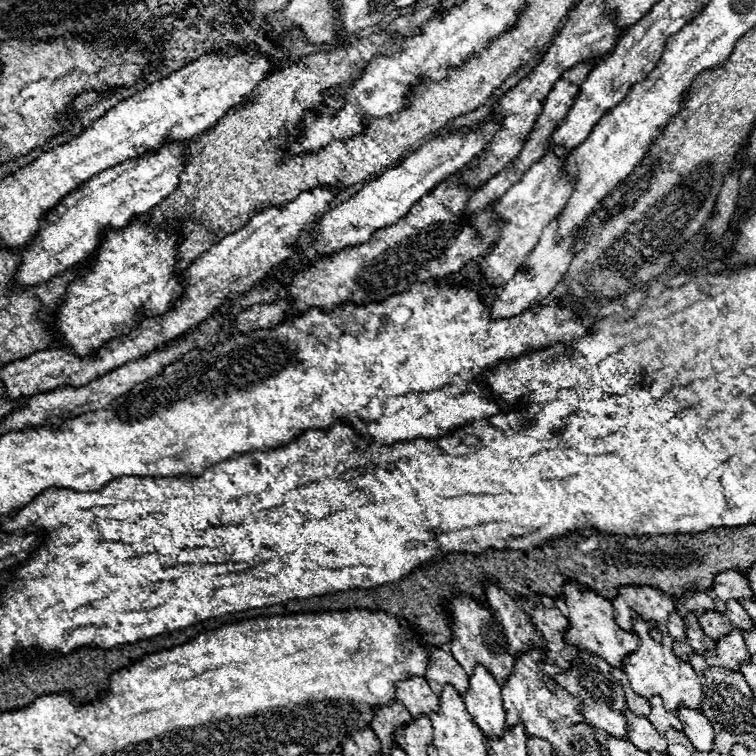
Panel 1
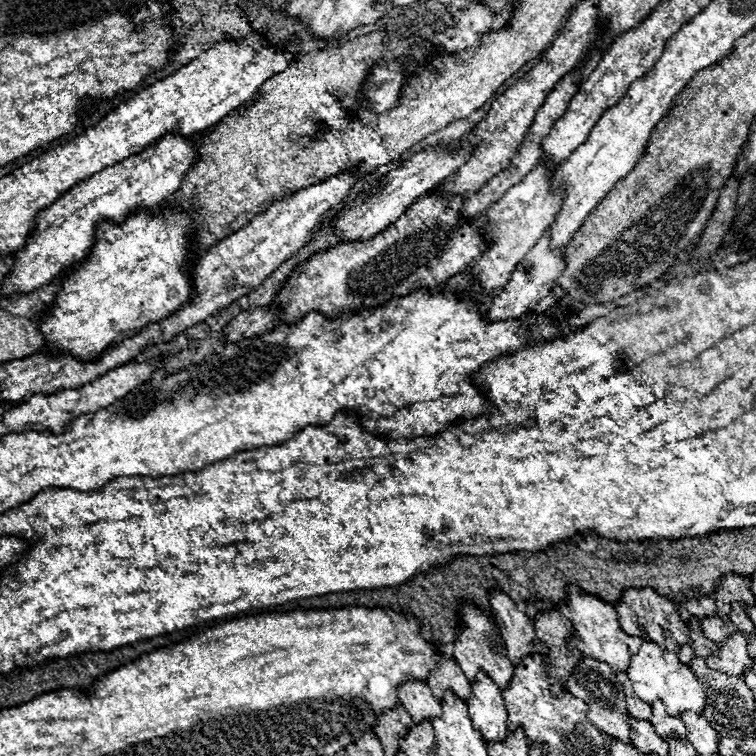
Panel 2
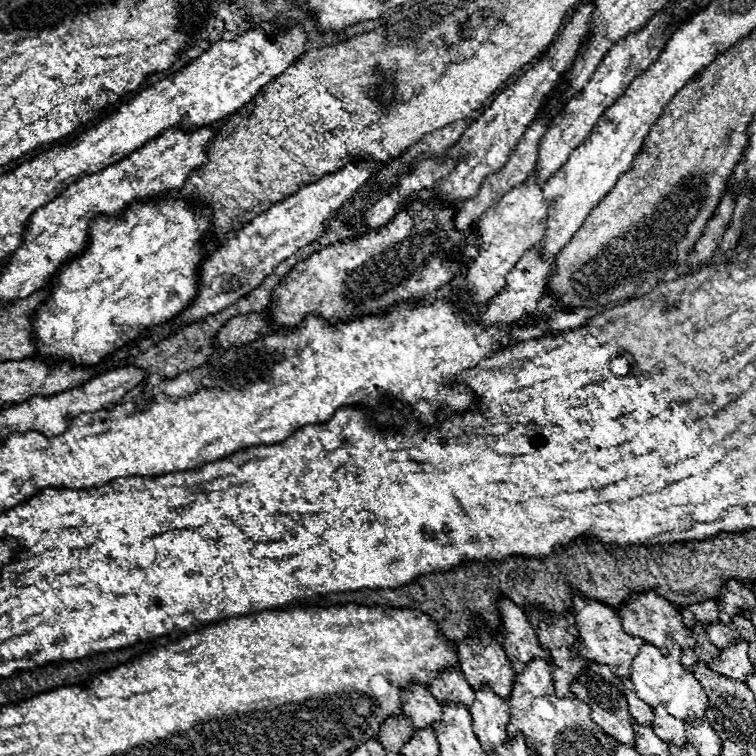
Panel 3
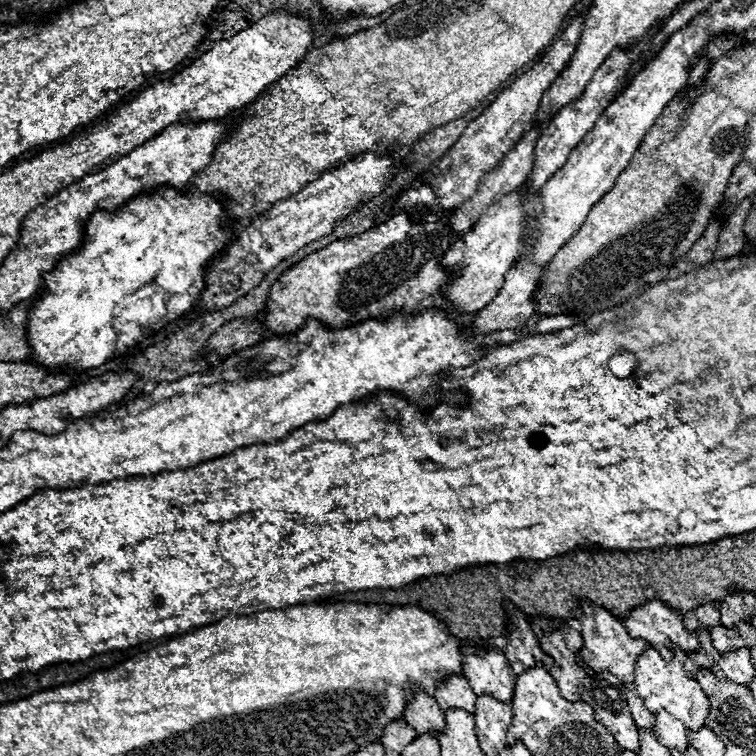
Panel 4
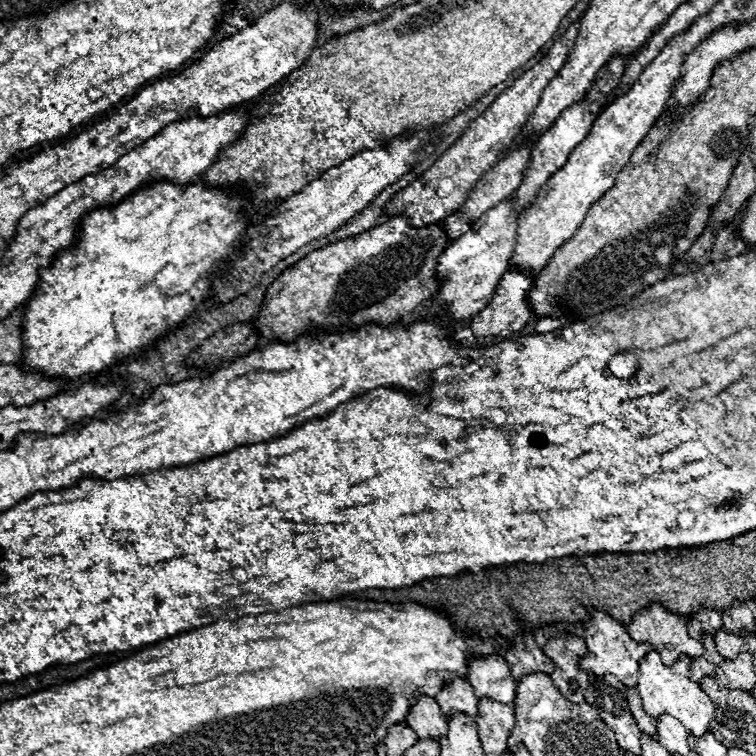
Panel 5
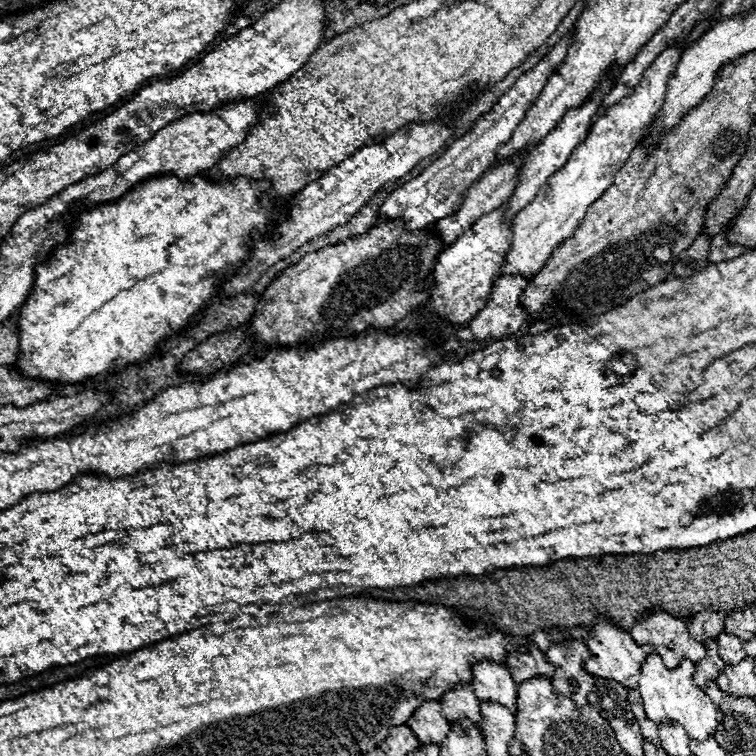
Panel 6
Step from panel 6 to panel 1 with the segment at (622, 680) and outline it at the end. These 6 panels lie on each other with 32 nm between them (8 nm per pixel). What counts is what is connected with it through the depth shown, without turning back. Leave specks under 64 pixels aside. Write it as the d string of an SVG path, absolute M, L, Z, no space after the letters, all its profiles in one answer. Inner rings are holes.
M564 584L564 602L568 608L568 620L570 620L570 628L566 632L566 642L588 652L588 654L598 654L600 658L604 658L612 668L624 670L624 662L626 658L636 652L640 638L634 634L624 632L614 618L614 608L610 602L606 602L602 596L598 596L596 592L590 592L586 588L582 588L580 584Z

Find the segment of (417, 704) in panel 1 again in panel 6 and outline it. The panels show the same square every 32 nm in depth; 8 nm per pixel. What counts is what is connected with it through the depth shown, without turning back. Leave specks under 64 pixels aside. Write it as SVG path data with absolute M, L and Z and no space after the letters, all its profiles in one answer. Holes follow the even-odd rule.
M430 702L410 718L410 730L424 744L442 744L450 732L450 722L440 714L440 704Z

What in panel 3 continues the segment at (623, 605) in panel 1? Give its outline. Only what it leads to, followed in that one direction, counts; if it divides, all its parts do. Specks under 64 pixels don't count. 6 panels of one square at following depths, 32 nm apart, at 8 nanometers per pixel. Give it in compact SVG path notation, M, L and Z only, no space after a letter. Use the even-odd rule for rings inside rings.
M646 592L646 596L640 596L640 598L634 596L632 602L620 612L620 620L622 620L624 630L630 636L644 638L646 642L658 646L662 654L668 654L668 650L664 650L668 638L672 638L680 648L694 648L696 644L696 640L690 636L690 630L682 624L680 612L672 604L666 604L664 600L660 600L660 596L654 596L652 592Z

